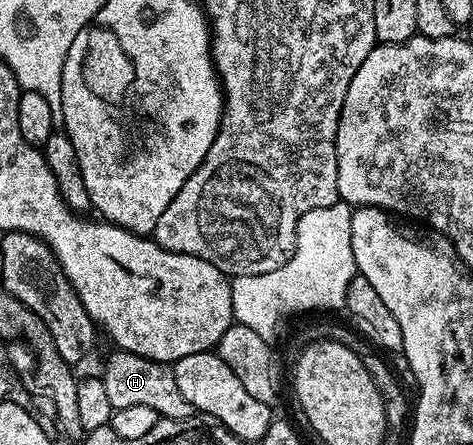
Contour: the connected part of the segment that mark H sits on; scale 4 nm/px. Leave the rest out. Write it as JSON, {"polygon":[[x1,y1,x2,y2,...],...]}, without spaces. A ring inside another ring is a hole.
{"polygon":[[117,349,111,352,106,359,106,368,100,371,100,378,104,381,108,401,112,401,115,409,128,405,148,405,148,409,156,409,156,413,163,419,188,419,195,414,193,405,176,385,173,366,140,357,136,353]]}

